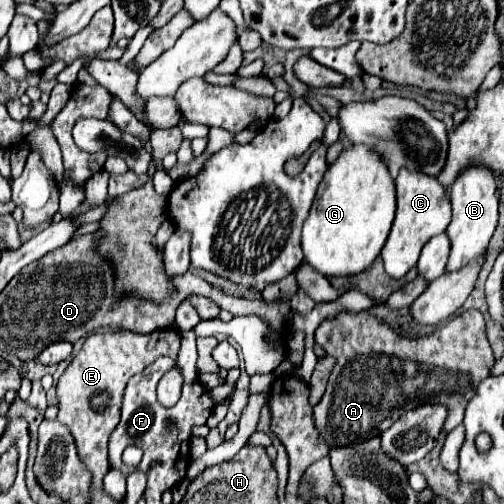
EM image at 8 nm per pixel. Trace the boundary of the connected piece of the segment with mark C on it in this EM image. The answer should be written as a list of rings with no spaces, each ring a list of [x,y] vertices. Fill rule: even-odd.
[[[401,169],[395,179],[395,189],[397,189],[397,215],[387,237],[387,243],[381,251],[381,259],[385,263],[387,275],[393,279],[401,279],[411,267],[415,267],[423,245],[433,235],[443,233],[447,221],[451,219],[451,205],[447,199],[443,199],[445,189],[437,183],[437,179],[425,173],[411,173],[407,169]]]

